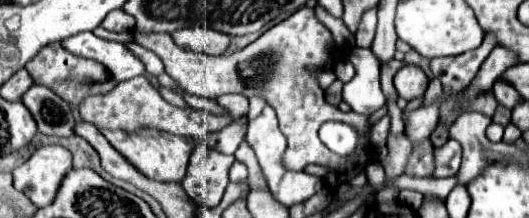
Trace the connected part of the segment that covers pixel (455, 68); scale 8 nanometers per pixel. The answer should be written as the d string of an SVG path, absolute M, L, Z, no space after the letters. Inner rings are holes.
M493 32L485 34L483 44L477 52L465 52L461 56L447 56L447 58L433 58L431 72L443 82L445 92L459 92L471 84L479 66L489 56L493 46L497 44L497 36Z

